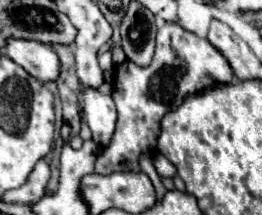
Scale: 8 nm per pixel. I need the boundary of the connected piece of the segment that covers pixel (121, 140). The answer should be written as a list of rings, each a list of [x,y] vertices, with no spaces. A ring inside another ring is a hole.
[[[166,23],[158,29],[156,35],[156,53],[148,67],[136,67],[134,63],[122,63],[116,69],[114,79],[114,93],[116,93],[116,107],[118,107],[118,123],[114,137],[96,159],[96,173],[110,175],[116,171],[140,171],[140,155],[154,153],[162,117],[168,111],[176,111],[186,95],[202,93],[218,83],[232,83],[232,67],[228,61],[208,39],[202,39],[190,31],[184,31],[176,23]]]

